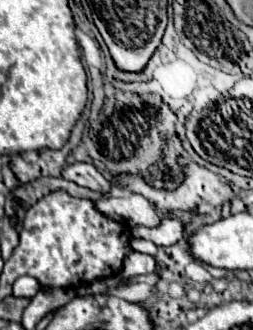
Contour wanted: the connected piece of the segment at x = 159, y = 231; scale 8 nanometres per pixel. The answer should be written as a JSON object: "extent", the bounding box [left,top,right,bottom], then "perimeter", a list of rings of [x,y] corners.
{"extent":[132,217,184,247],"perimeter":[[[168,217],[162,219],[160,227],[154,227],[154,229],[136,227],[136,229],[132,229],[132,235],[148,239],[154,245],[162,245],[162,247],[178,243],[182,239],[182,233],[184,233],[184,223],[180,219],[168,219]]]}

